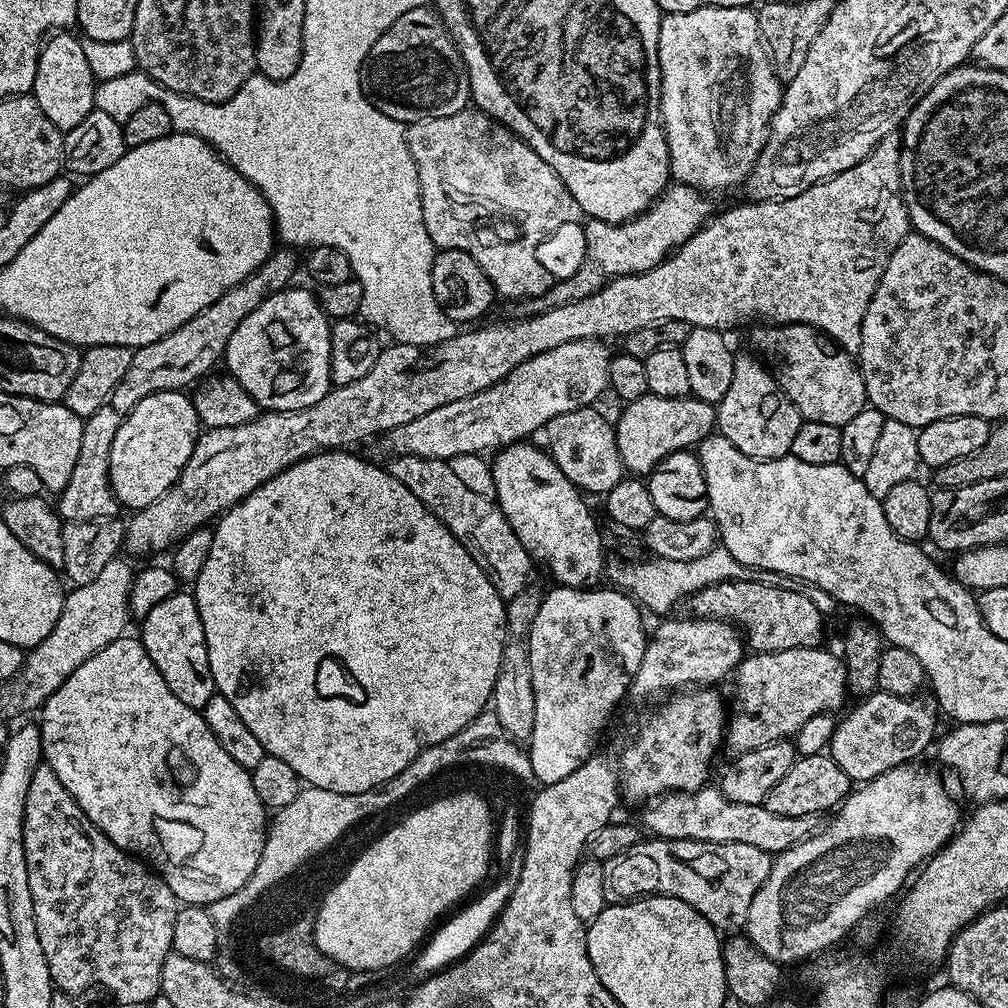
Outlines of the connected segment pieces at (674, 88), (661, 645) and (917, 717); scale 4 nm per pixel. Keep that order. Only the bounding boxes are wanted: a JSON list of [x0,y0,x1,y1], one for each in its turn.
[[658,7,782,194],[630,618,746,700],[830,690,938,782]]

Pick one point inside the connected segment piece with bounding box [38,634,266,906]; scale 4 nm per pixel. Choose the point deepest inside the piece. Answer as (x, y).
(143, 766)

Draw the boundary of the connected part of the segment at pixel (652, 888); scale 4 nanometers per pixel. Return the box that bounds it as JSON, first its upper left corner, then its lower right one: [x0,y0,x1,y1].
[603,838,773,930]

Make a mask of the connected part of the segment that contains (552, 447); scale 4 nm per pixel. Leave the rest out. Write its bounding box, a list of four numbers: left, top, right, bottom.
[546,406,626,494]

